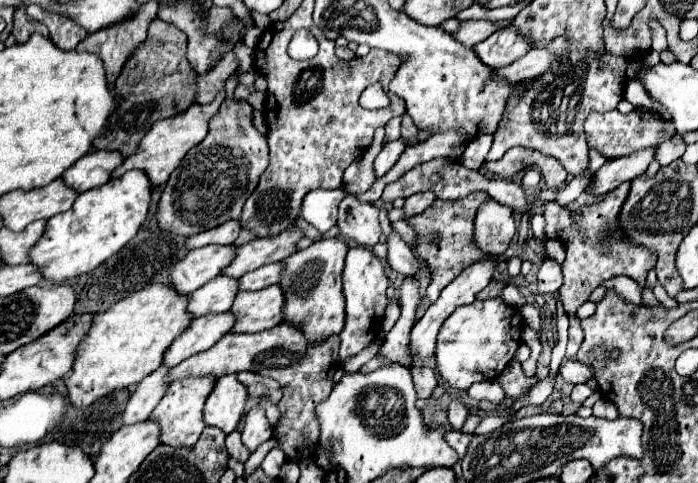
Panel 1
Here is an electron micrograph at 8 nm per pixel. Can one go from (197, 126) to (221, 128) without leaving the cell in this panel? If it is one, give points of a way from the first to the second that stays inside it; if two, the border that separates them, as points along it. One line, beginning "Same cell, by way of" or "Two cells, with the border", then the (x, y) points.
Two cells, with the border (181, 162), (185, 154), (193, 146), (200, 144), (201, 140), (205, 139), (213, 116), (217, 115), (221, 104), (226, 100), (225, 93)

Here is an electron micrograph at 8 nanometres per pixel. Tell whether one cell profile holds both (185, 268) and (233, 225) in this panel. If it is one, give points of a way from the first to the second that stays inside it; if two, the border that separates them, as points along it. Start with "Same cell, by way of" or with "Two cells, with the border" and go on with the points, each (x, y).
Two cells, with the border (188, 251), (196, 250), (197, 248), (204, 248), (205, 246), (211, 244), (233, 245)

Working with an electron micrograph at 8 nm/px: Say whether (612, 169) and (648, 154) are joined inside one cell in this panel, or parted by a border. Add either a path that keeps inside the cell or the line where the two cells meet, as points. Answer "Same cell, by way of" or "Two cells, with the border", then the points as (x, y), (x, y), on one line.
Same cell, by way of (630, 164)

